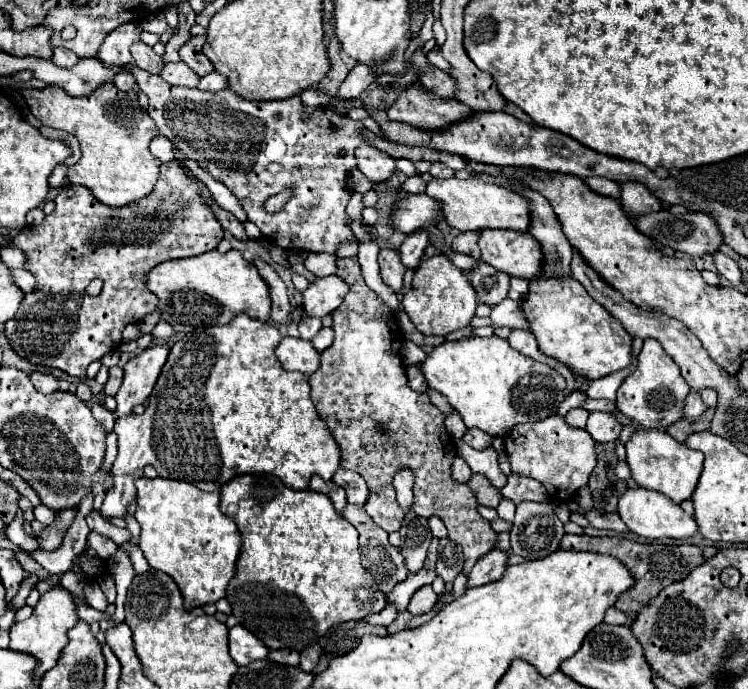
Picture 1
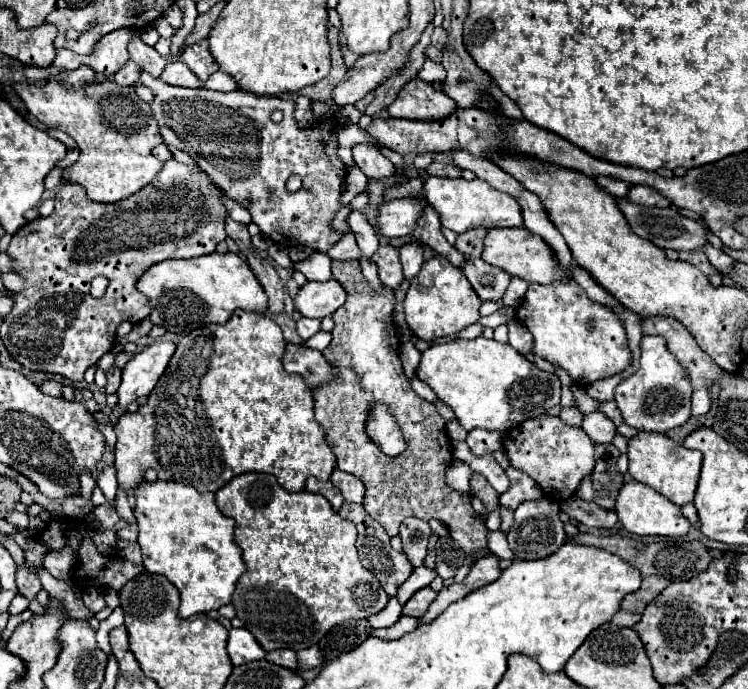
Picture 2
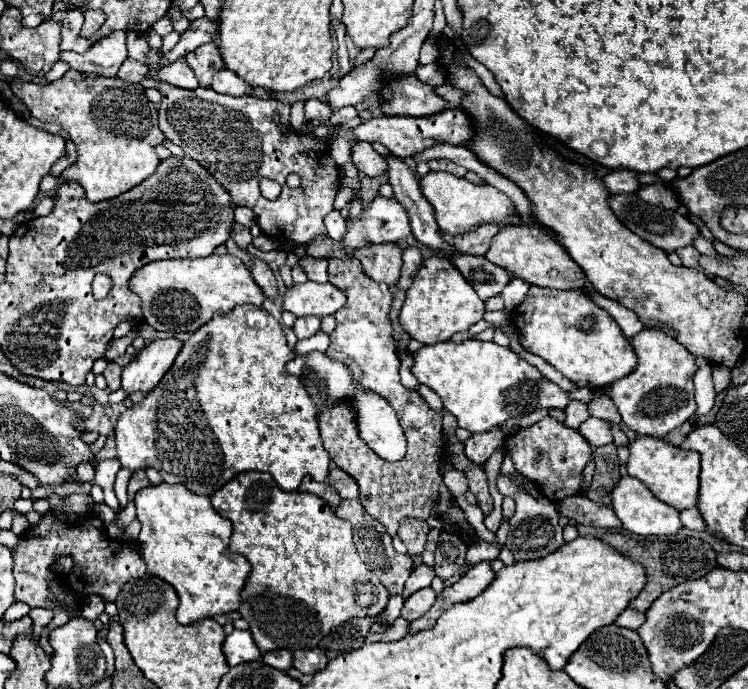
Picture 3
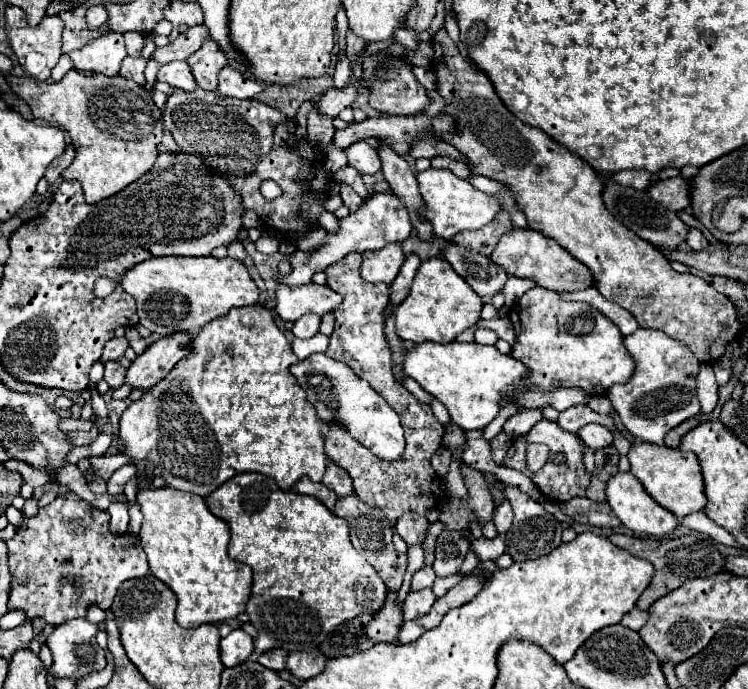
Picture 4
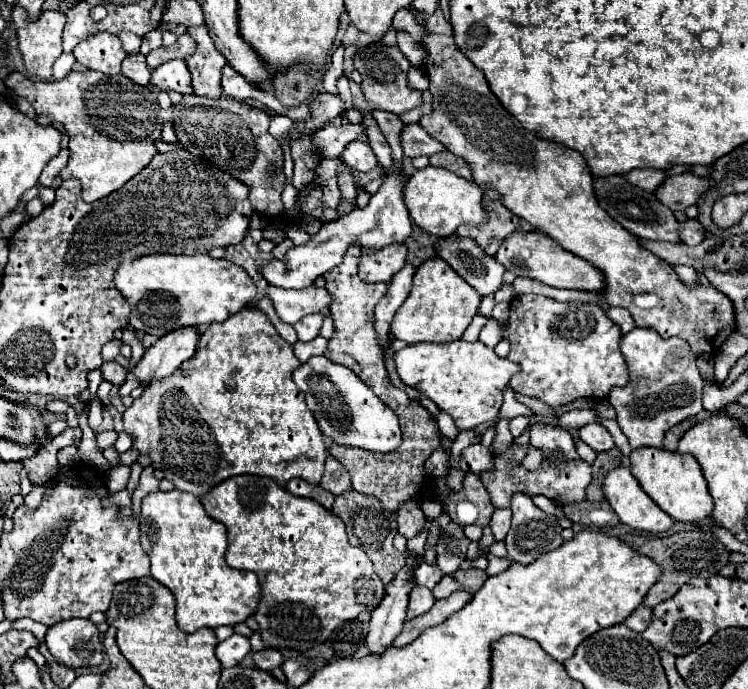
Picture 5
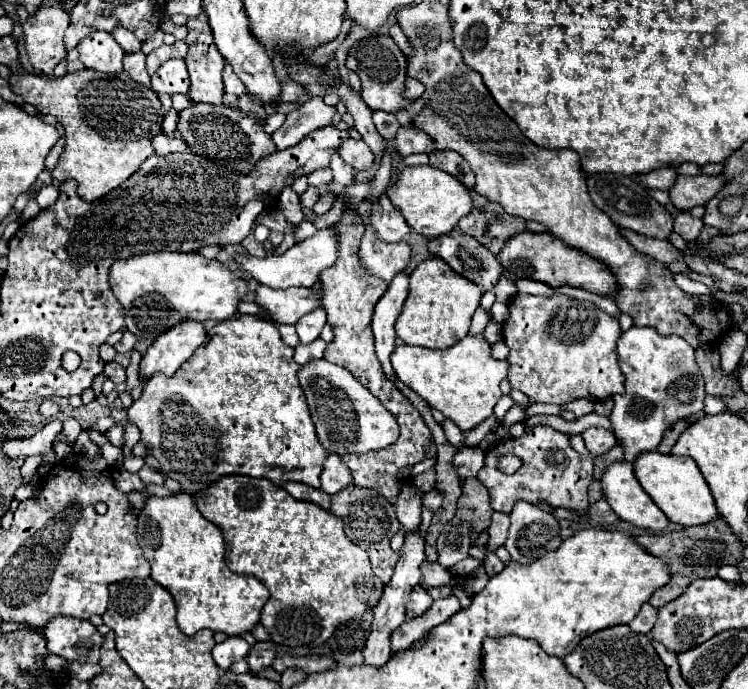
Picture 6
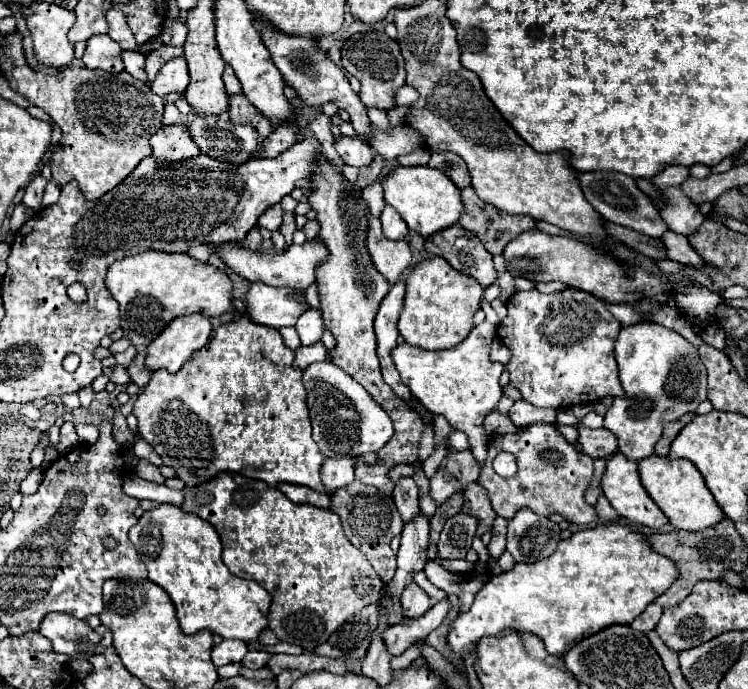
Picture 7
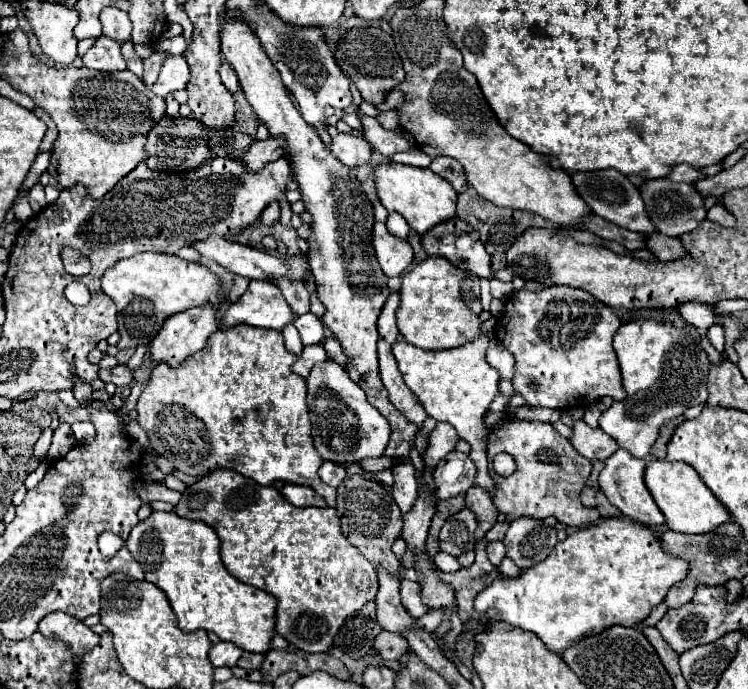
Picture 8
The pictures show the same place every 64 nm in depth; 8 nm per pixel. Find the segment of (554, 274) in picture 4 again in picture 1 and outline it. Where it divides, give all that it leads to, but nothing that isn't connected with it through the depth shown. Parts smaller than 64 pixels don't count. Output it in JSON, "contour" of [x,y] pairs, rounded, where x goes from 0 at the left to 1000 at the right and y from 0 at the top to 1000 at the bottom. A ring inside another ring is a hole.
{"contour":[[[642,337],[644,380],[676,395],[679,401],[711,406],[725,401],[725,366],[717,345],[706,337]]]}

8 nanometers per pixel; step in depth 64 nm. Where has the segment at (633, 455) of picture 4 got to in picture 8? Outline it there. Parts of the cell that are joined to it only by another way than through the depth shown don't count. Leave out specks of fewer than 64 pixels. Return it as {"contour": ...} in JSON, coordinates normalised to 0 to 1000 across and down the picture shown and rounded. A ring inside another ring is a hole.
{"contour":[[[866,668],[864,676],[864,705],[874,720],[882,743],[890,749],[890,763],[914,775],[944,775],[979,755],[976,743],[963,731],[963,726],[947,711],[933,685],[914,671],[893,671],[893,668]]]}

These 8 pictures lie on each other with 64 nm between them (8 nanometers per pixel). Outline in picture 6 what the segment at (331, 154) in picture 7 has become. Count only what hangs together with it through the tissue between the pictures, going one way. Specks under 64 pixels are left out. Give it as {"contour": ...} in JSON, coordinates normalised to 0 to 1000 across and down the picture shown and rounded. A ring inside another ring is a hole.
{"contour":[[[449,224],[447,229],[441,229],[441,244],[444,244],[444,250],[447,250],[447,267],[449,270],[455,270],[455,273],[463,273],[463,270],[468,270],[471,264],[473,264],[473,258],[471,258],[471,244]]]}

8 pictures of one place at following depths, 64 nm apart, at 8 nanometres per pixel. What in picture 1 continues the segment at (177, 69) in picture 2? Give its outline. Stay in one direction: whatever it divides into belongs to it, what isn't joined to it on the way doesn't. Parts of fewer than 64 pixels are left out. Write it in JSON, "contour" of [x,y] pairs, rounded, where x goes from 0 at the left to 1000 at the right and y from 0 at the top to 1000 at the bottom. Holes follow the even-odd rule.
{"contour":[[[227,90],[219,96],[214,113],[230,125],[249,125],[249,128],[262,128],[265,110],[246,93],[246,90]]]}

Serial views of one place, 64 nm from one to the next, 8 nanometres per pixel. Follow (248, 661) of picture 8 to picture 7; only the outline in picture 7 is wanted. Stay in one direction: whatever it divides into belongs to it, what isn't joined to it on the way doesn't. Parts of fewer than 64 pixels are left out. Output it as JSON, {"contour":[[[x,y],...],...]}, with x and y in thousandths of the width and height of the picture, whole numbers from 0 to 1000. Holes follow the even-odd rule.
{"contour":[[[334,943],[326,955],[324,955],[324,967],[326,970],[353,970],[356,967],[356,961],[358,961],[358,955],[361,955],[361,949],[358,946],[353,946],[353,943]]]}

